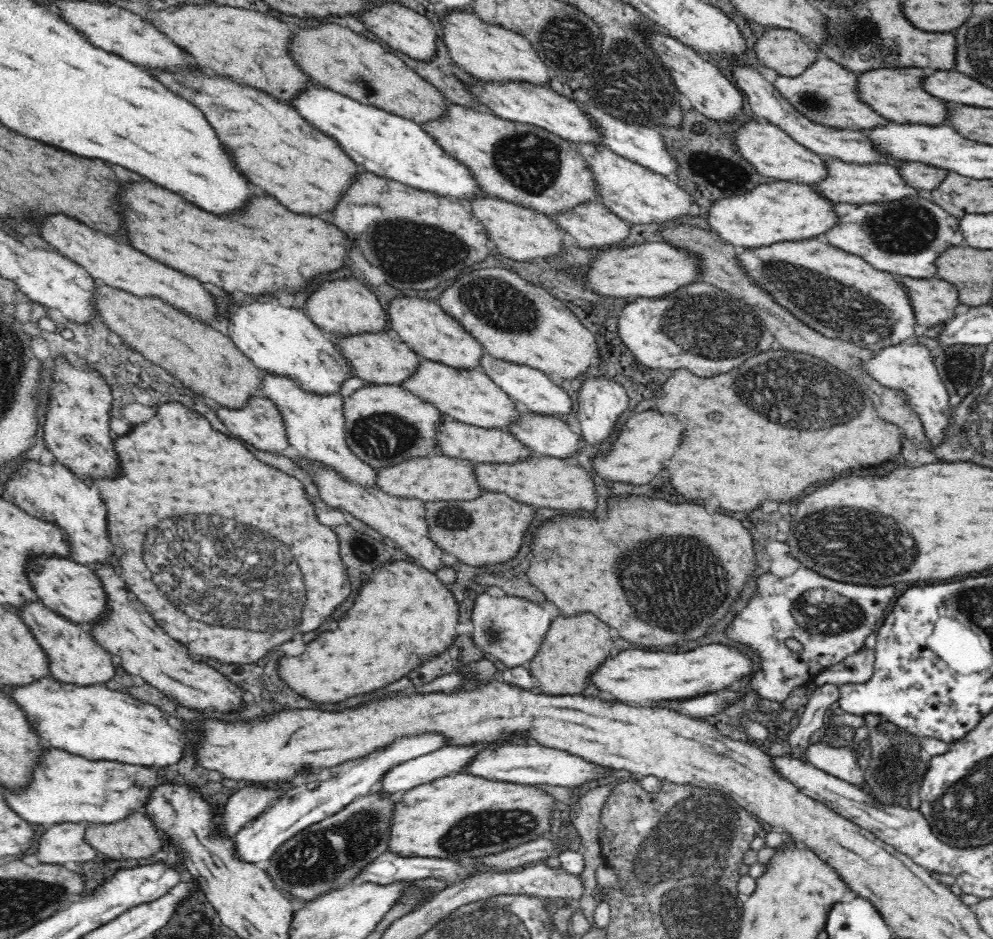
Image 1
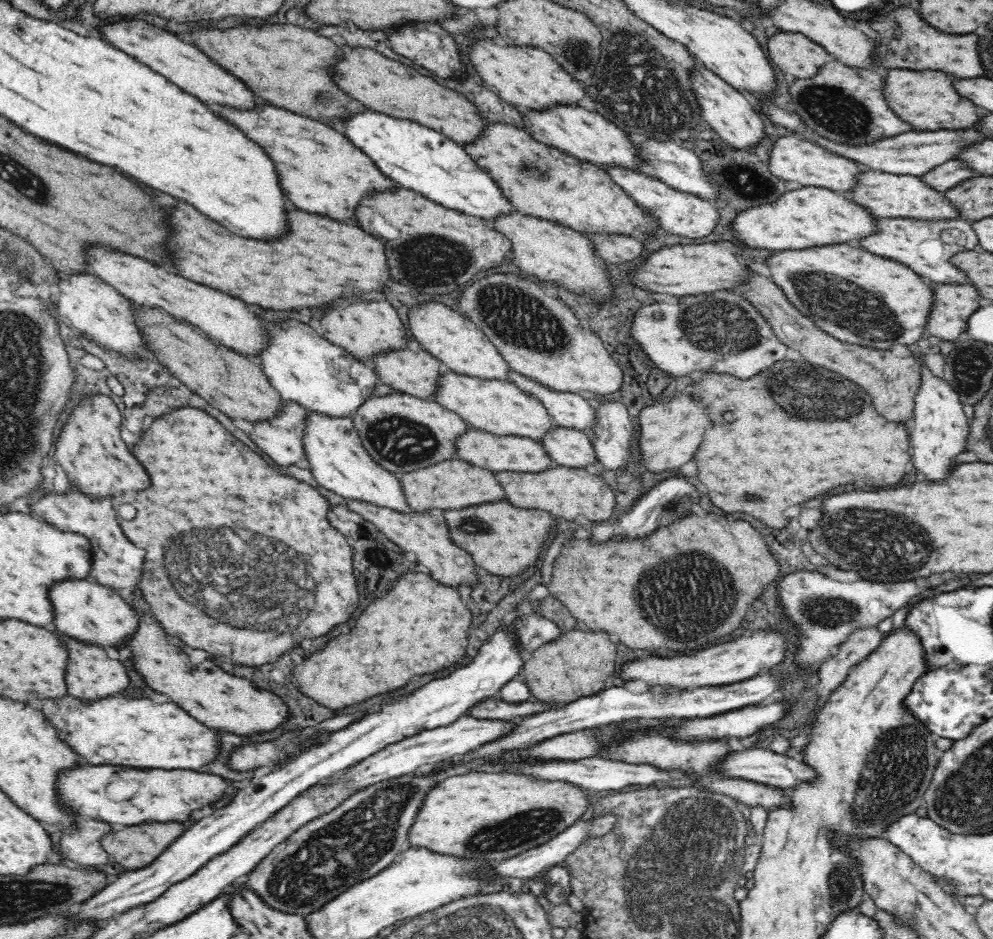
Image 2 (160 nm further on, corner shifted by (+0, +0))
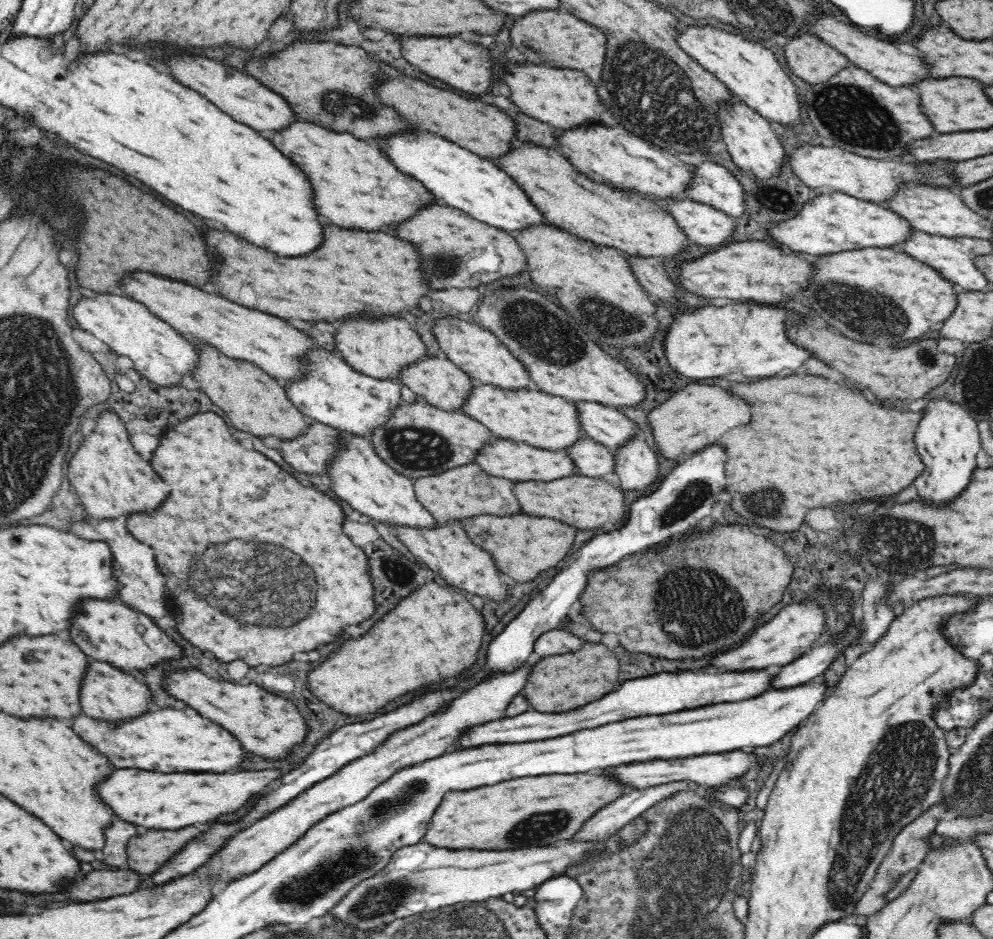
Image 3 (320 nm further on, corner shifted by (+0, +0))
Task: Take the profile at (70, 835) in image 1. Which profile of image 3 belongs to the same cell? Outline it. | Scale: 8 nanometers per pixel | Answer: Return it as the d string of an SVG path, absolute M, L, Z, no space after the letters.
M114 820L112 826L106 830L103 865L111 865L118 869L126 869L130 862L128 846L132 844L134 837L139 837L144 832L137 824Z

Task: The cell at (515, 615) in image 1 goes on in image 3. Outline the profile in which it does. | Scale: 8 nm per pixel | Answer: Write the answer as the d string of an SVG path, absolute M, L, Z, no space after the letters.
M552 629L536 639L533 652L535 656L542 657L568 654L577 651L583 644L584 641L570 631Z

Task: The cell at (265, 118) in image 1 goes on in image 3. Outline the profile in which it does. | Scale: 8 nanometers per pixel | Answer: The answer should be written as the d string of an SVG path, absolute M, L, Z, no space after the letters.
M299 120L296 124L290 125L288 130L272 134L268 132L265 136L270 136L270 142L284 156L288 156L292 162L296 162L300 166L300 170L310 178L310 182L316 190L314 204L316 204L318 214L326 216L336 226L350 228L350 230L380 232L388 226L392 228L392 226L406 222L408 218L412 218L416 214L416 210L420 210L424 206L434 203L442 204L429 190L424 190L424 186L420 186L420 182L416 182L414 178L408 178L408 174L398 170L390 157L377 144L371 145L368 141L356 138L350 133L337 133L316 124Z

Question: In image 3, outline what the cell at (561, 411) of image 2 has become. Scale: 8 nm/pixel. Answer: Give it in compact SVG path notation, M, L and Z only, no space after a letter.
M577 402L581 428L596 442L616 451L636 437L642 437L638 423L635 423L616 407L604 406L598 402Z

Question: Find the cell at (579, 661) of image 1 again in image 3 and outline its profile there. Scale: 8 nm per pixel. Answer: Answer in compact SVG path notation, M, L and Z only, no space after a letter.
M584 642L572 653L542 657L529 674L524 696L540 712L570 711L614 691L619 684L619 664L616 653L610 652L603 643Z

